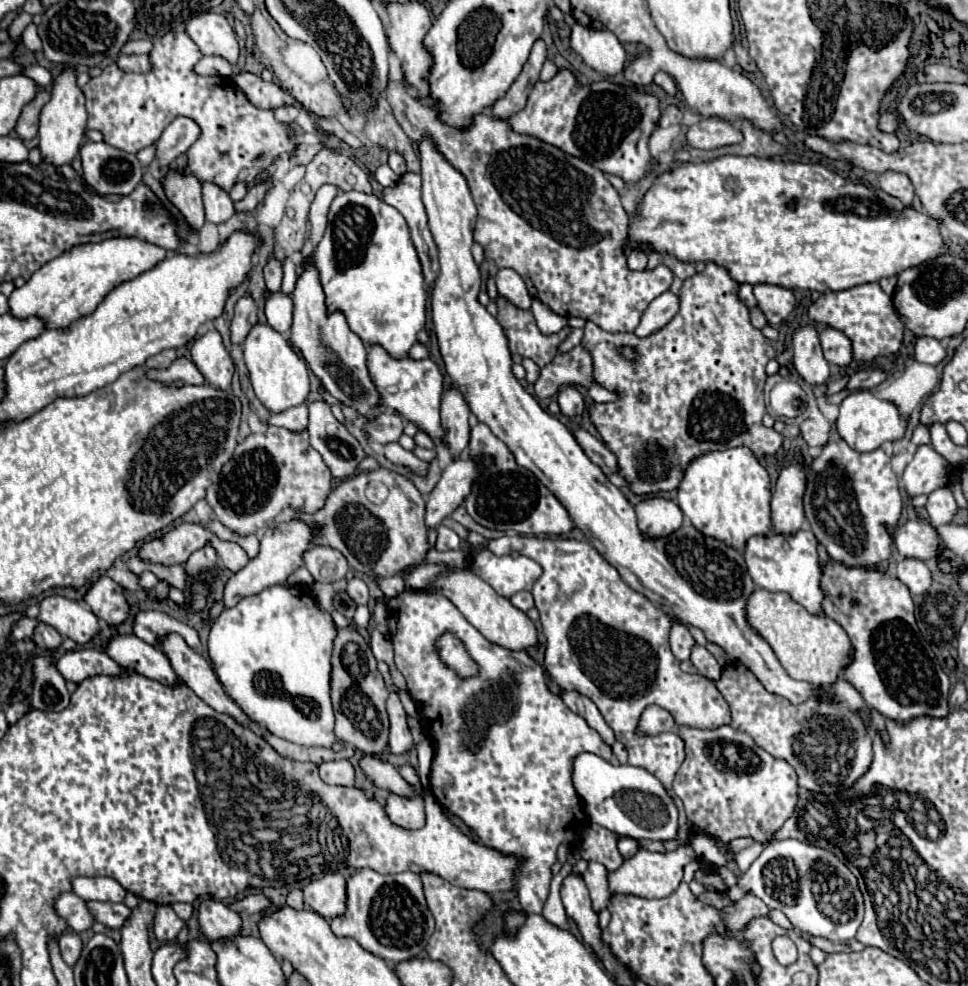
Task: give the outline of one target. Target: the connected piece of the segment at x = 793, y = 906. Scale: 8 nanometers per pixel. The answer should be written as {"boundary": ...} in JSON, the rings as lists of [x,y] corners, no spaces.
{"boundary":[[[696,832],[690,841],[691,847],[701,860],[712,866],[726,866],[735,871],[737,885],[727,889],[731,901],[739,901],[747,895],[747,891],[759,897],[767,907],[781,909],[793,927],[809,933],[813,937],[825,937],[833,943],[843,943],[855,937],[861,921],[863,921],[863,895],[857,885],[857,877],[849,871],[849,867],[831,851],[821,849],[817,845],[809,845],[797,839],[783,839],[765,845],[763,853],[755,859],[755,863],[741,873],[734,860],[727,859],[717,848],[714,838],[703,832]]]}

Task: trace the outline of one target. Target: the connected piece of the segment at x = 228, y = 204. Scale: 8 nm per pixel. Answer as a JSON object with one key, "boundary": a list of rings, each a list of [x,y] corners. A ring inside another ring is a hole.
{"boundary":[[[201,183],[203,185],[203,203],[205,203],[205,217],[207,221],[219,225],[233,217],[235,207],[231,197],[213,183]]]}

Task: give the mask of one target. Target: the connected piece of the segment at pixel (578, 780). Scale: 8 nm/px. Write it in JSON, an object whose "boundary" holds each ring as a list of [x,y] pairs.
{"boundary":[[[581,753],[573,767],[573,785],[583,799],[591,823],[621,837],[669,841],[677,835],[679,809],[657,777],[633,765],[613,765],[593,753]]]}

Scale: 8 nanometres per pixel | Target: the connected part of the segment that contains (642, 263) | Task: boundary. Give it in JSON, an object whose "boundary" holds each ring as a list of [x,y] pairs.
{"boundary":[[[629,251],[627,265],[631,271],[643,271],[647,267],[647,255],[643,251]]]}

